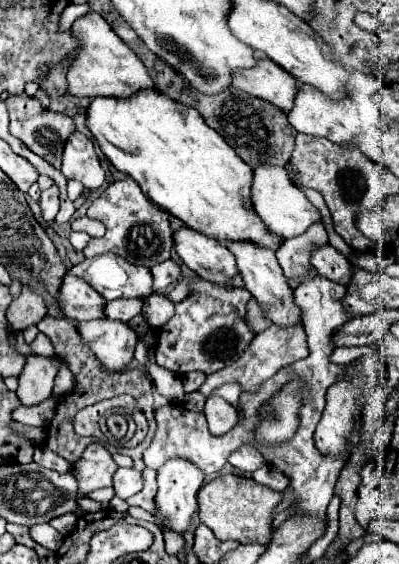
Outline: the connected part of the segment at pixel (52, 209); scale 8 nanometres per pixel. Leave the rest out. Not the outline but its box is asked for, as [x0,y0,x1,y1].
[39,186,61,222]

